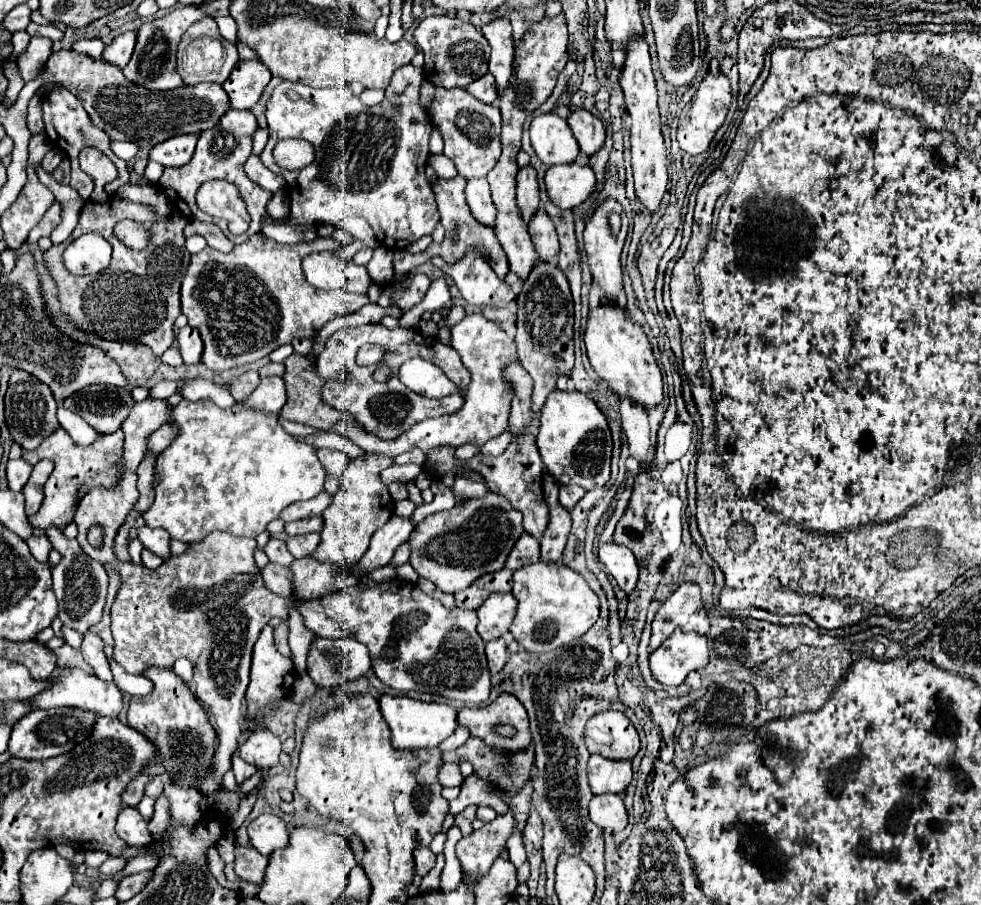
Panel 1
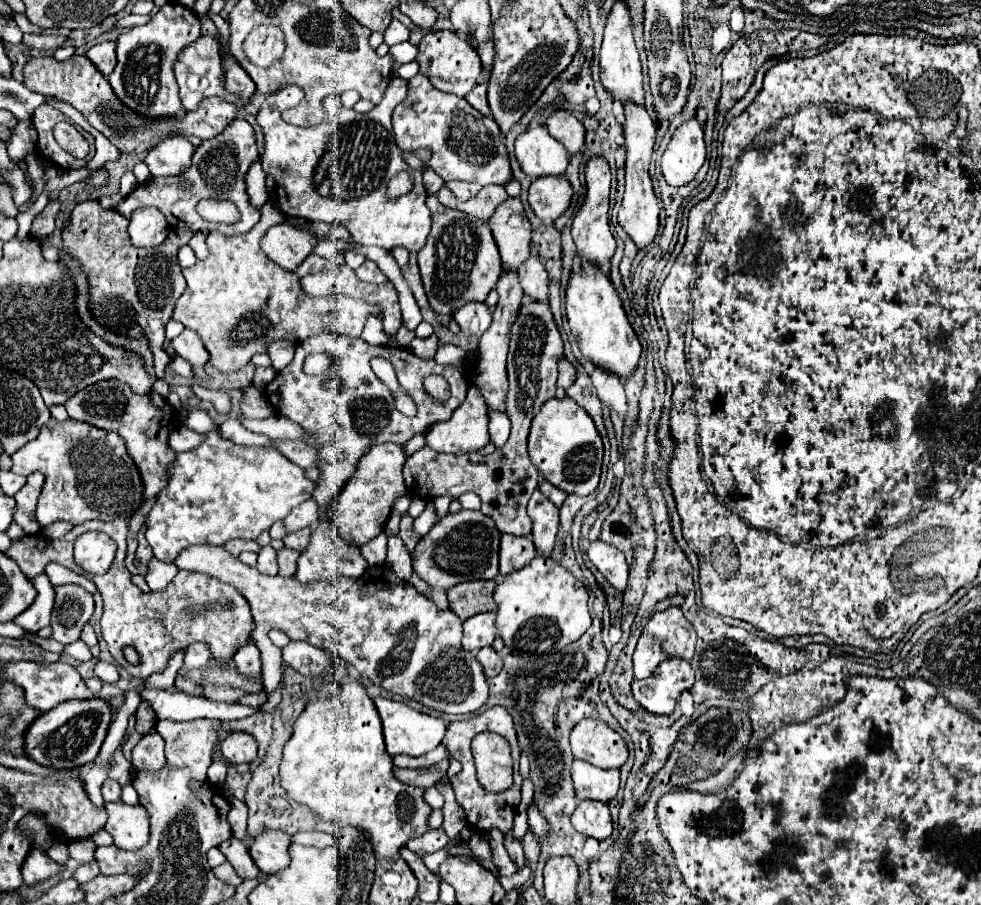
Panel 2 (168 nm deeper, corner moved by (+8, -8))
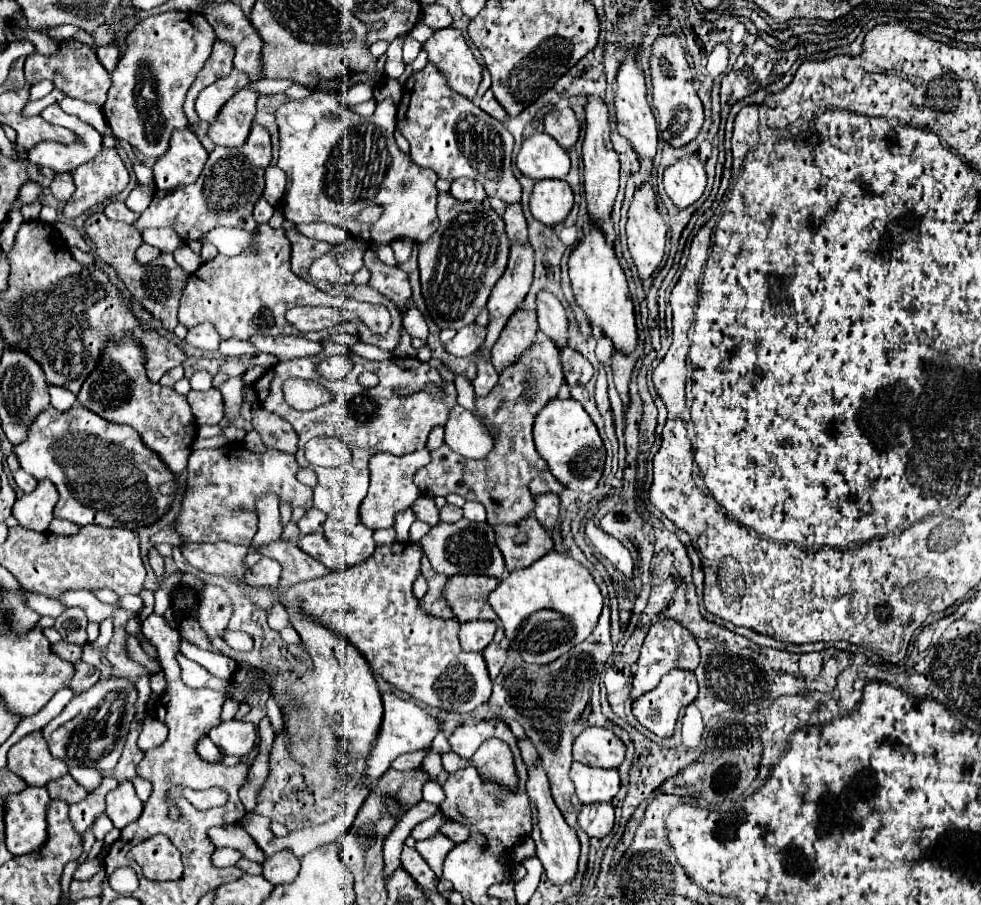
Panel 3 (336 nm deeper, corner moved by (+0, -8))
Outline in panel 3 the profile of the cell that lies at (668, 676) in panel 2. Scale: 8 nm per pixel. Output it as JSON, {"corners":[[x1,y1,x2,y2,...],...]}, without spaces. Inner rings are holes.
{"corners":[[672,668,666,676,662,676,660,684,654,690,650,690,650,692,646,692,646,696,638,696,638,700,634,700,632,712,642,726,646,726,654,734,666,738,674,732,674,724,676,724,680,708,688,706,696,696,698,696,698,682,696,682,694,672]]}

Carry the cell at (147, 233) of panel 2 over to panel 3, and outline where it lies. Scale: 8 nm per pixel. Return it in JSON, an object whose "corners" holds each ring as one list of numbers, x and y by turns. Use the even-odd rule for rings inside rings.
{"corners":[[142,244,142,246,136,250,136,260,142,262,142,264,146,264,146,262,154,260,158,254,160,254,158,248,154,248,154,246,150,246,150,244]]}

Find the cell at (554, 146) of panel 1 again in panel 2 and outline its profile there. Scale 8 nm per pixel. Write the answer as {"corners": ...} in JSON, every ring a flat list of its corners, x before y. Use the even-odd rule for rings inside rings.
{"corners":[[544,126,530,128,516,138,516,158,530,178,560,176,568,166,568,152]]}

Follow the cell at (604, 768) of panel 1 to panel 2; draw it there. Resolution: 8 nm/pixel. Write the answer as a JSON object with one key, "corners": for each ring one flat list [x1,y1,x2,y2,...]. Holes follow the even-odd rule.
{"corners":[[582,760,572,762,572,782,580,800,610,802,620,784,620,770,602,770]]}

